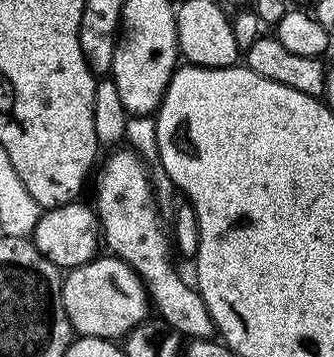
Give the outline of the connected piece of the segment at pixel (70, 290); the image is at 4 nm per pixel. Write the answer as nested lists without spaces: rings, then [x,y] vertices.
[[[99,255],[83,266],[69,269],[62,285],[62,305],[78,336],[112,341],[125,338],[151,311],[150,295],[139,275],[112,255]]]

